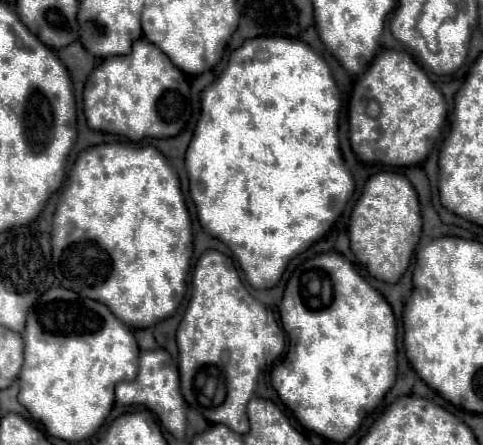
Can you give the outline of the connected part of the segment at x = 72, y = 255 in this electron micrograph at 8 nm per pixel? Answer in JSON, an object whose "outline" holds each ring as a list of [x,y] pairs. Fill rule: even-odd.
{"outline":[[[106,143],[93,146],[83,150],[77,156],[77,162],[69,174],[69,184],[63,190],[63,194],[59,196],[57,202],[57,210],[53,216],[53,230],[51,230],[51,246],[53,246],[53,272],[57,276],[57,280],[61,282],[61,286],[75,290],[81,296],[89,296],[91,300],[103,302],[119,320],[123,320],[127,326],[131,328],[147,328],[167,316],[171,316],[179,302],[183,300],[183,294],[187,290],[187,274],[189,274],[189,264],[191,264],[193,254],[193,234],[191,227],[191,219],[181,188],[179,188],[179,180],[173,174],[167,158],[152,145],[127,144],[127,143]]]}

